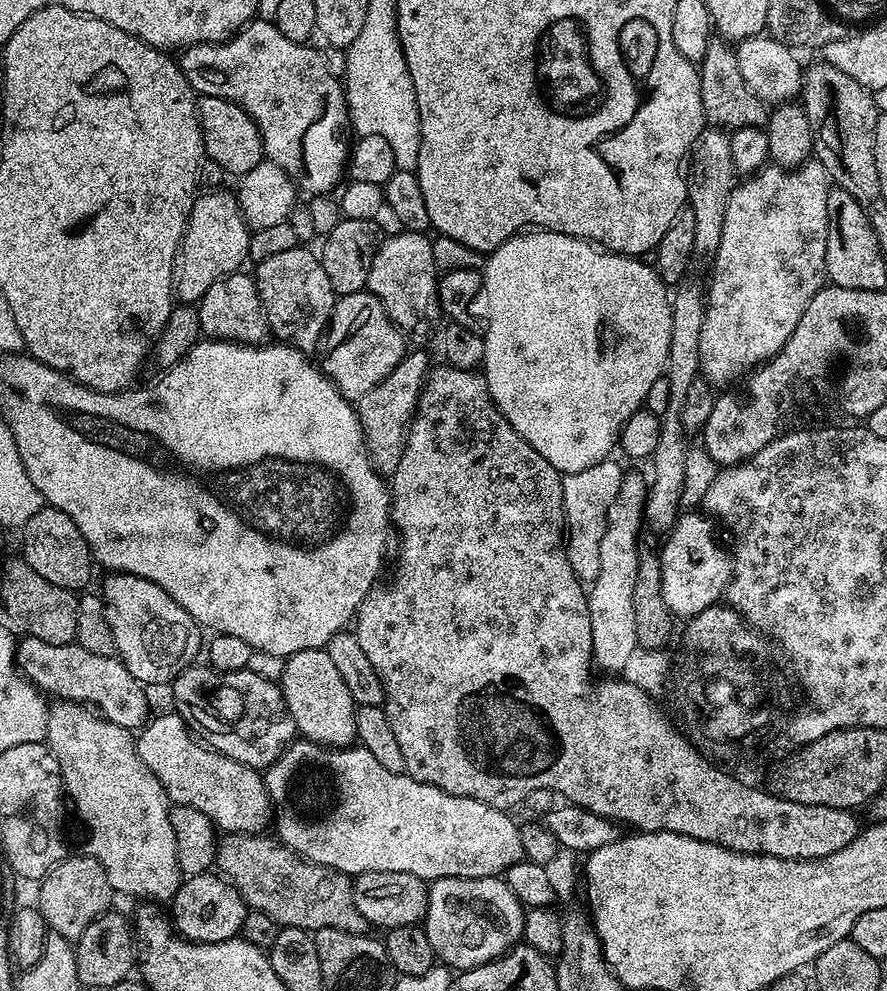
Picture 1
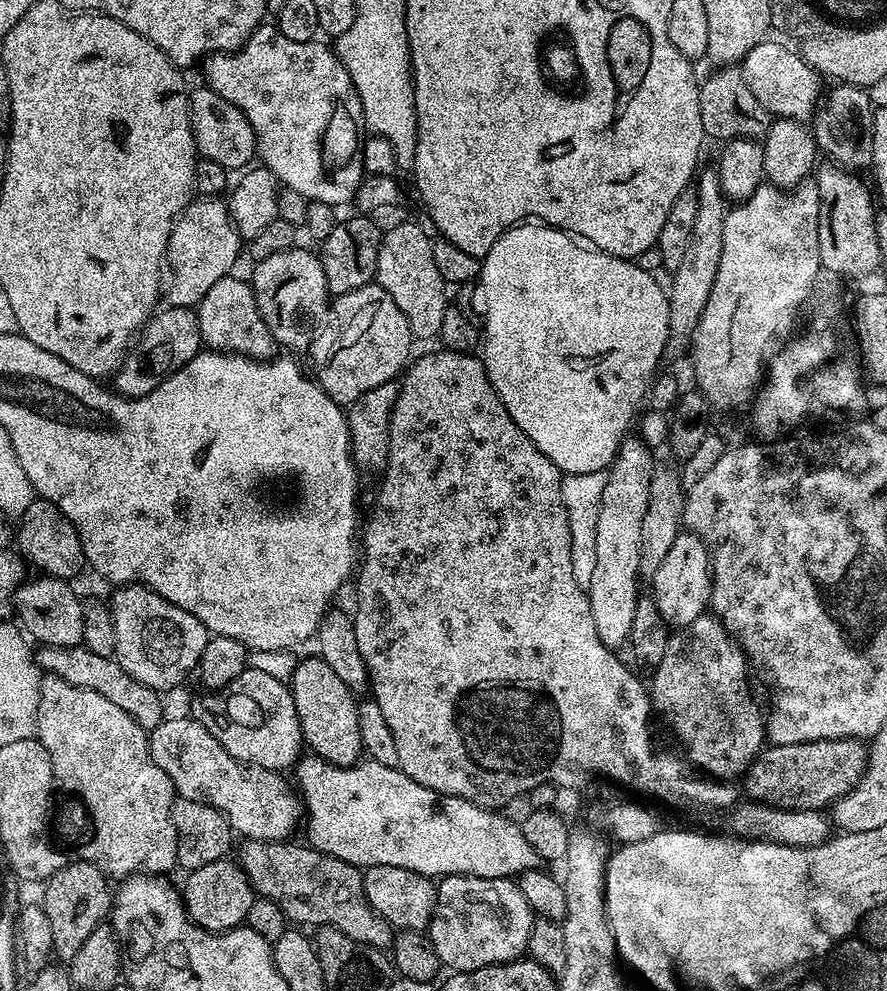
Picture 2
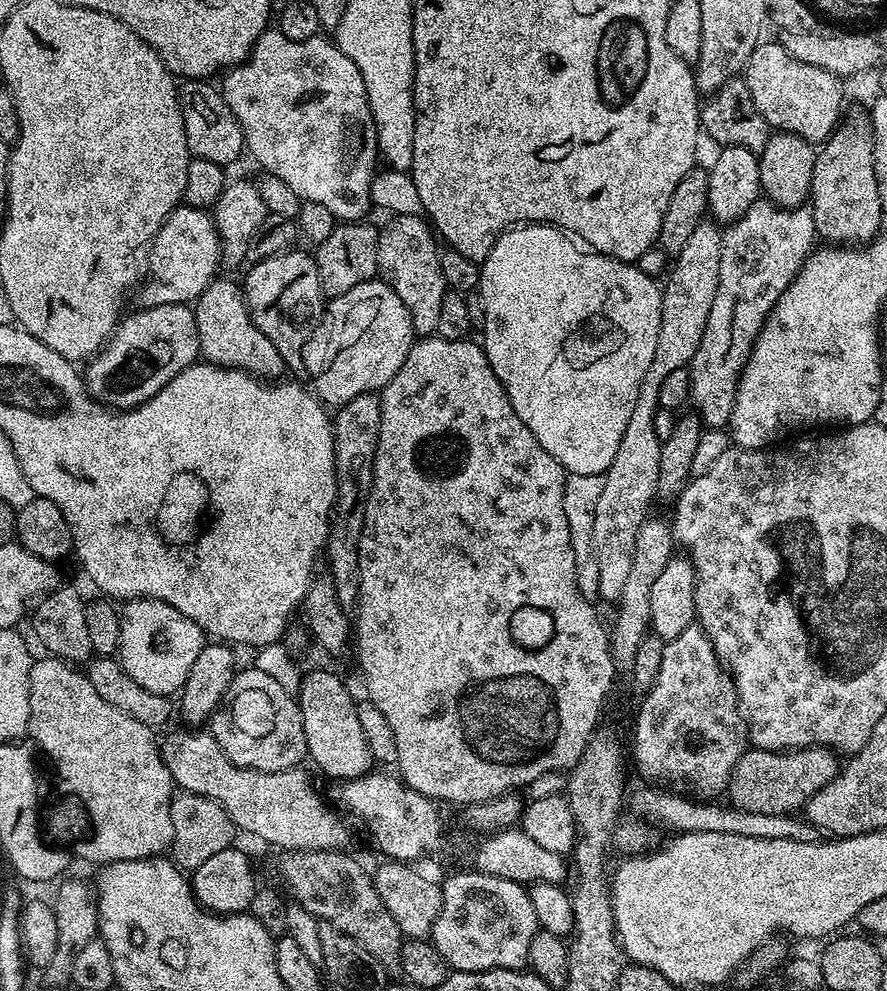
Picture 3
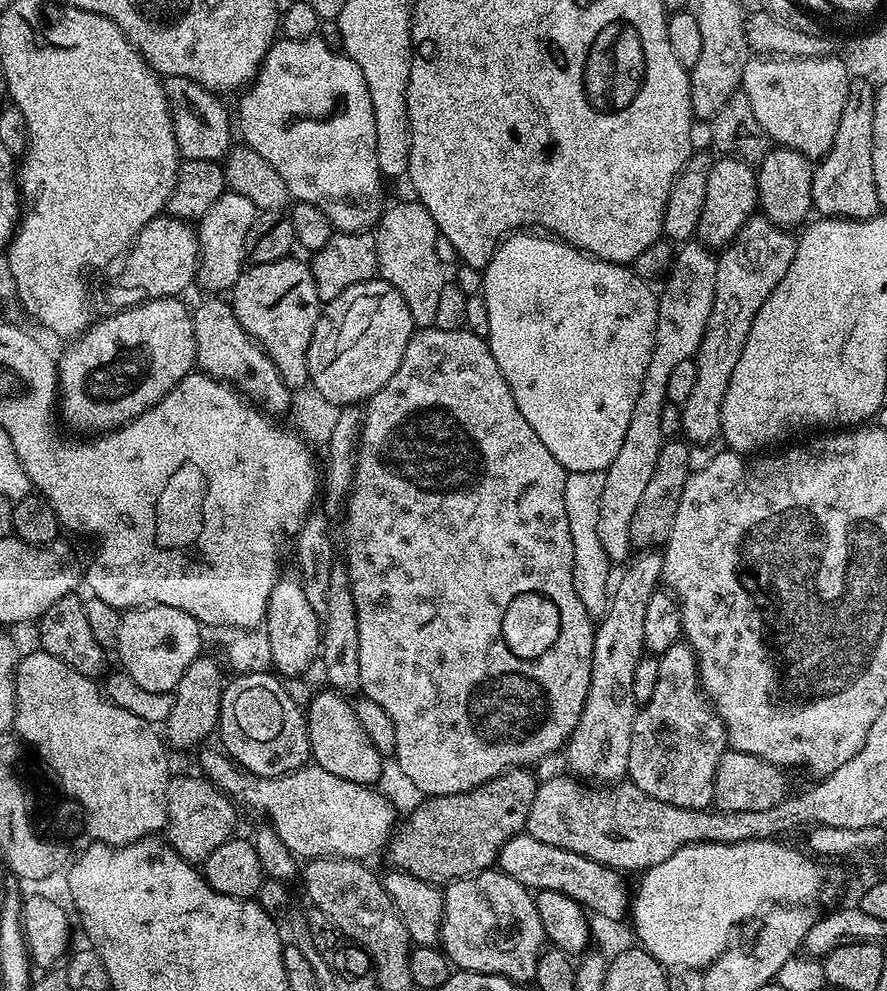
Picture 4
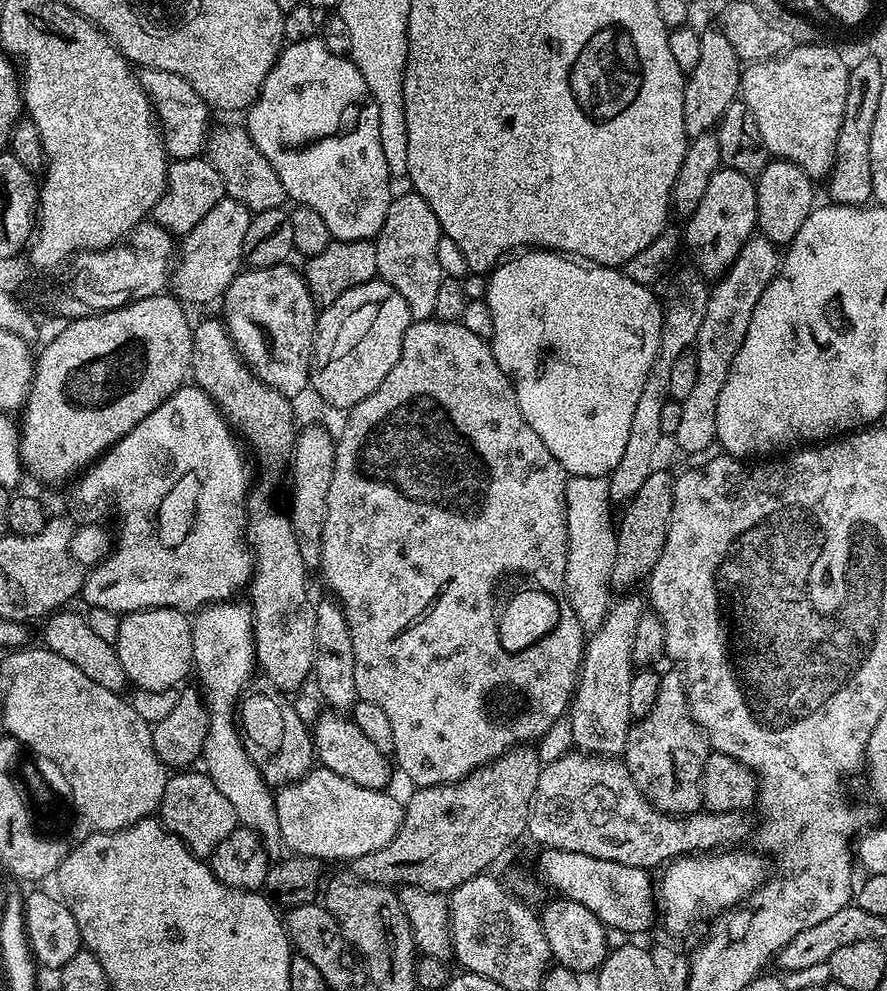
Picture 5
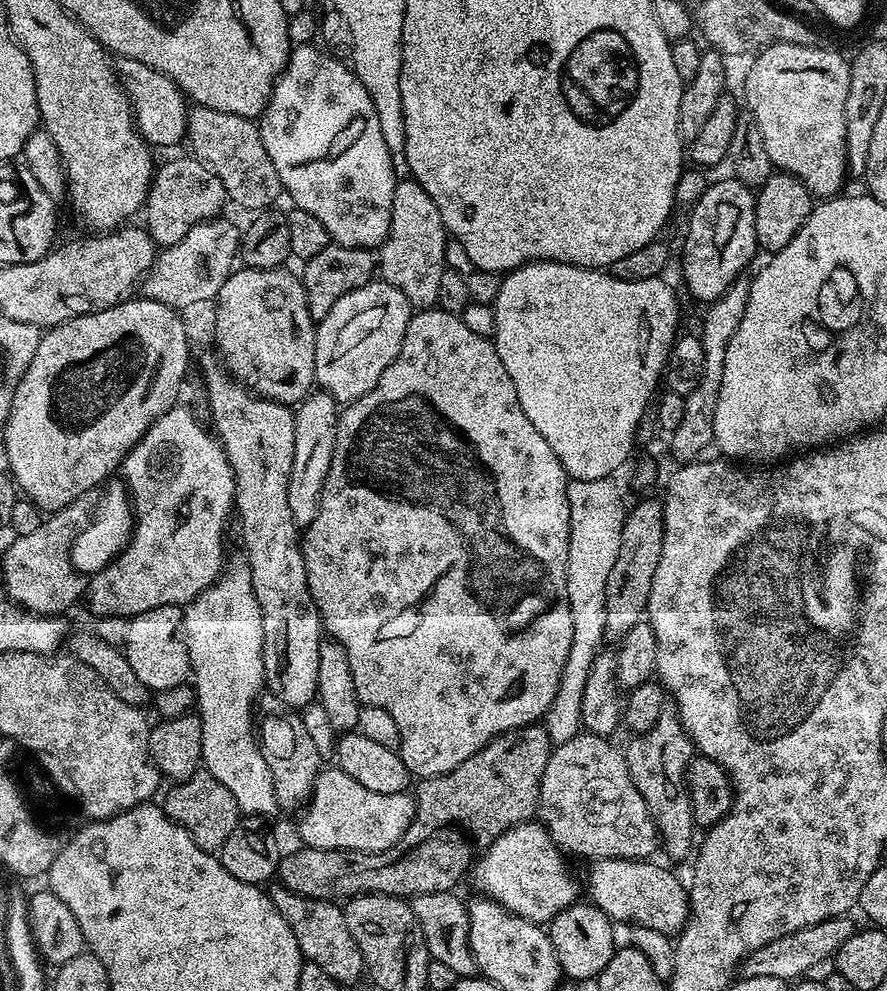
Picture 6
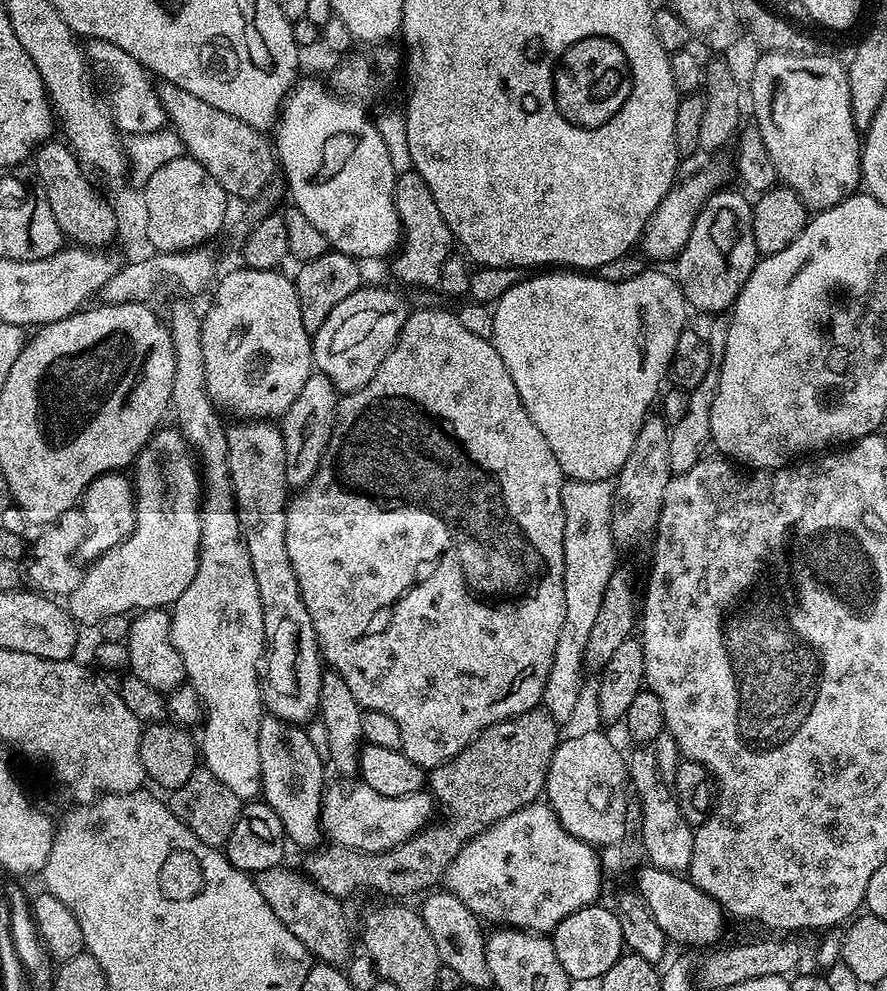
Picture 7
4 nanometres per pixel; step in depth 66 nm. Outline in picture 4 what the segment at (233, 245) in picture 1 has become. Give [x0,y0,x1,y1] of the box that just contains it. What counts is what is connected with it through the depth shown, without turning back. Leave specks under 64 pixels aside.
[108,214,200,309]

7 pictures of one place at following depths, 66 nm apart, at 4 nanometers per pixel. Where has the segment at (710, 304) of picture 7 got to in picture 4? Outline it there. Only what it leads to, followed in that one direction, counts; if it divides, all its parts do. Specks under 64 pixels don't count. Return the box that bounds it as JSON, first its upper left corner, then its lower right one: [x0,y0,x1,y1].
[696,155,758,250]

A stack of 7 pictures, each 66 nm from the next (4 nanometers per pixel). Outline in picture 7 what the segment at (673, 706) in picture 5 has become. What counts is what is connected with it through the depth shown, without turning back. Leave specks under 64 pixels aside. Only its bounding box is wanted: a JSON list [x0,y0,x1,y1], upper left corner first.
[627,730,694,873]

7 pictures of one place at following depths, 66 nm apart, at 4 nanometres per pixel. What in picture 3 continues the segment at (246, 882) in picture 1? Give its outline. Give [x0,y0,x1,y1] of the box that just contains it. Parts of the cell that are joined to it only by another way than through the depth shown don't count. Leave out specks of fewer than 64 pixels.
[280,850,402,974]

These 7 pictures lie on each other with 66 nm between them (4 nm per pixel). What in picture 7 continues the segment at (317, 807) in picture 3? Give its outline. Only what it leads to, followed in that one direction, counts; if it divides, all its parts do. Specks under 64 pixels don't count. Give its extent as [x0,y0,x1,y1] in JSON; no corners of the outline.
[320,782,434,852]

